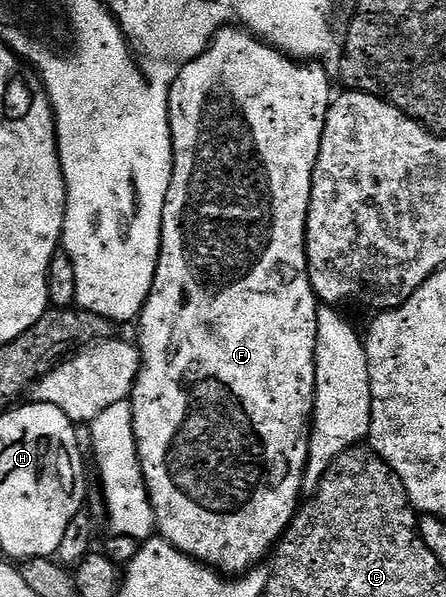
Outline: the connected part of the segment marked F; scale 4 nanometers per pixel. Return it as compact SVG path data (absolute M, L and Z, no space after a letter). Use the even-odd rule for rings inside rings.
M228 26L219 29L202 54L190 60L179 71L179 77L172 82L167 99L173 170L163 207L155 281L143 311L137 317L137 347L141 367L139 377L135 379L135 389L129 397L129 411L135 431L135 449L139 451L139 468L143 472L147 497L151 499L151 509L155 512L158 535L184 556L223 574L243 574L254 569L262 561L259 559L276 547L277 541L291 527L291 521L301 504L299 491L305 488L307 450L315 410L317 323L317 297L307 276L307 211L311 201L311 175L323 133L323 119L327 116L329 101L333 96L333 91L327 85L326 74L319 68L311 67L315 66L296 62L242 27Z

